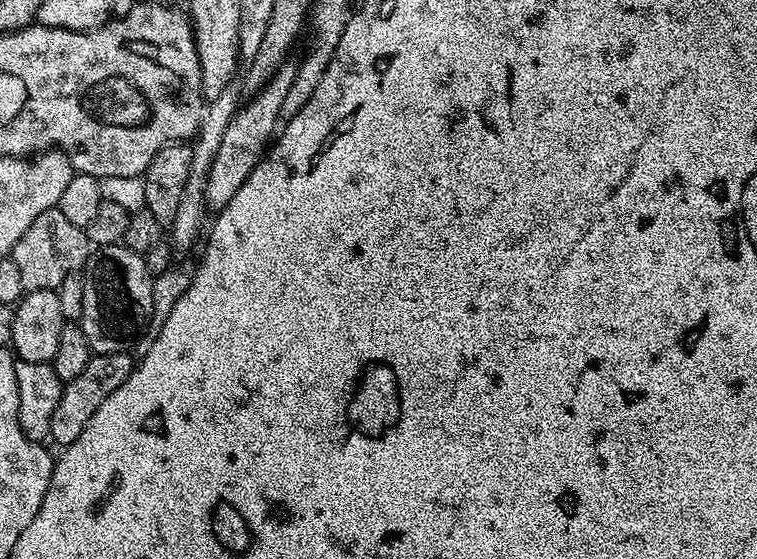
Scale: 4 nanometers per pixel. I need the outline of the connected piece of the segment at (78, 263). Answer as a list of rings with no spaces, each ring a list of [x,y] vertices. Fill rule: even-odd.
[[[59,207],[48,208],[34,222],[30,222],[30,230],[18,238],[18,242],[12,247],[10,259],[18,271],[22,274],[22,286],[25,292],[37,292],[38,290],[55,290],[61,282],[70,278],[70,274],[80,272],[88,263],[90,245],[85,229],[74,226],[69,222]]]

